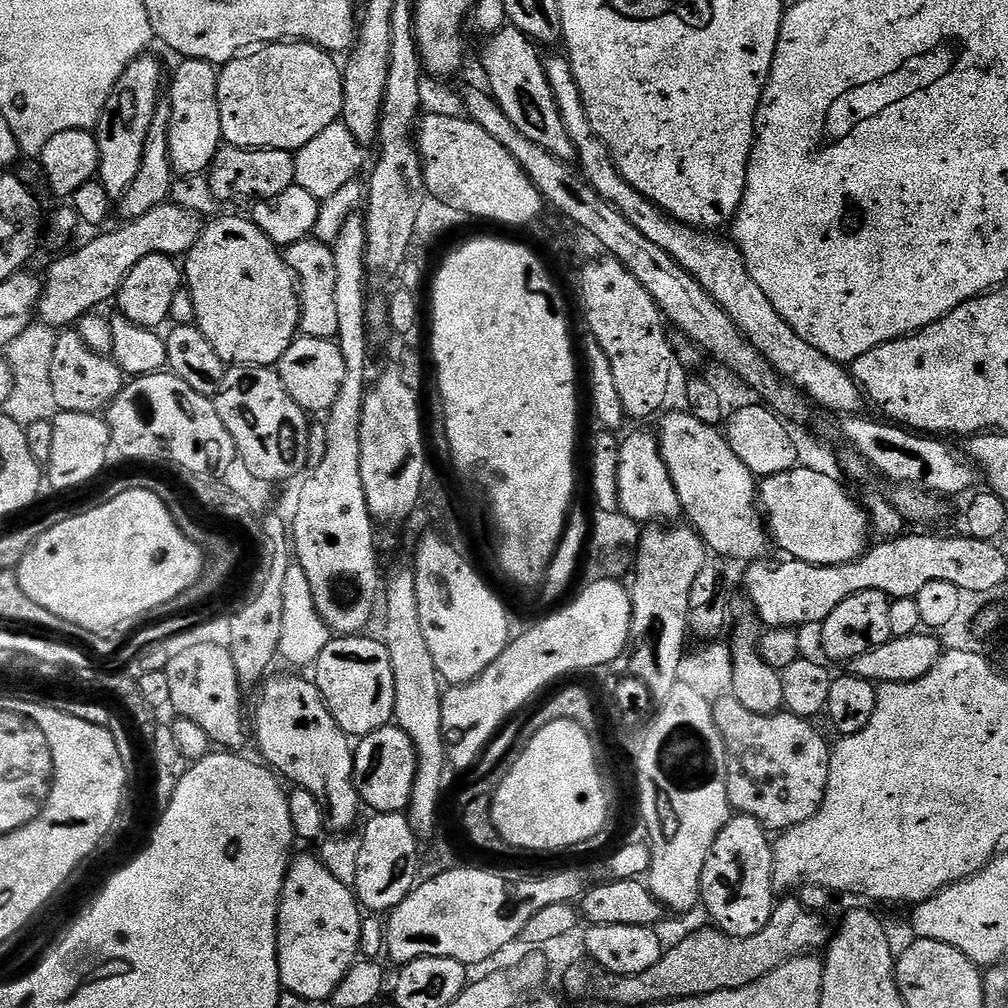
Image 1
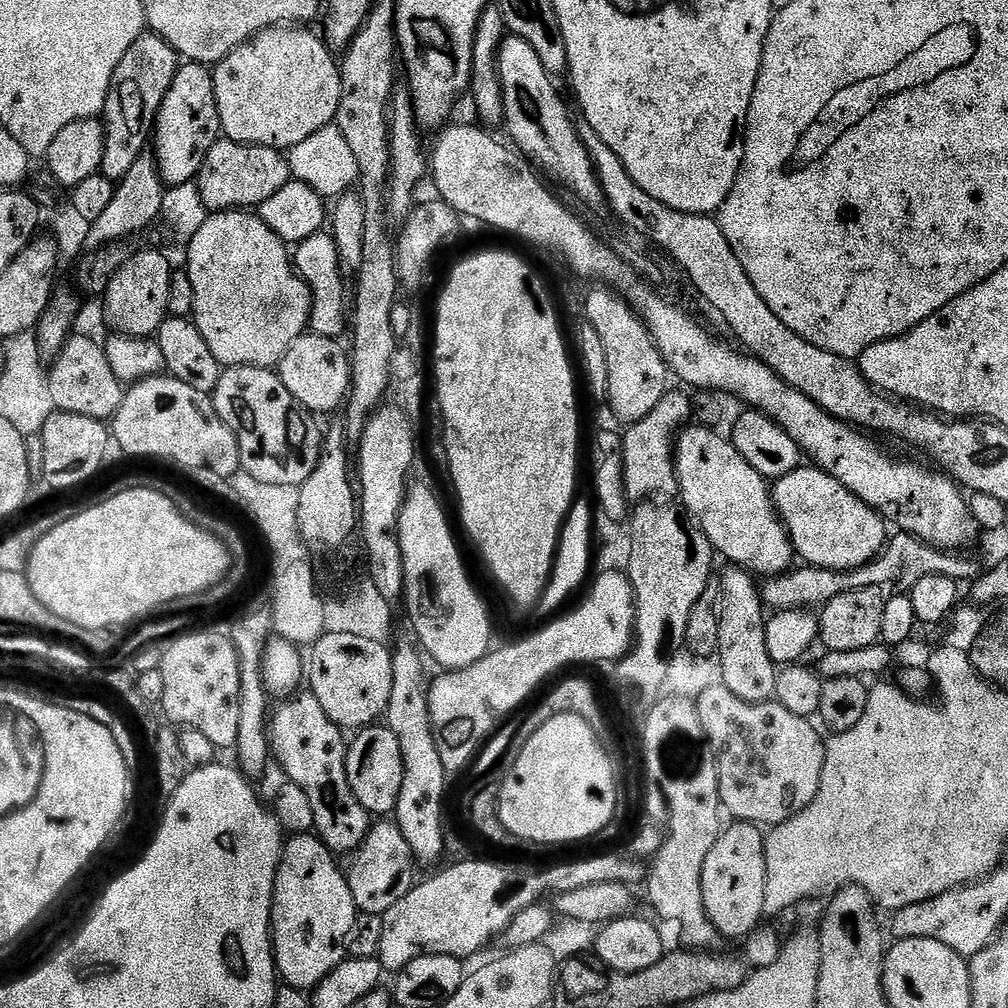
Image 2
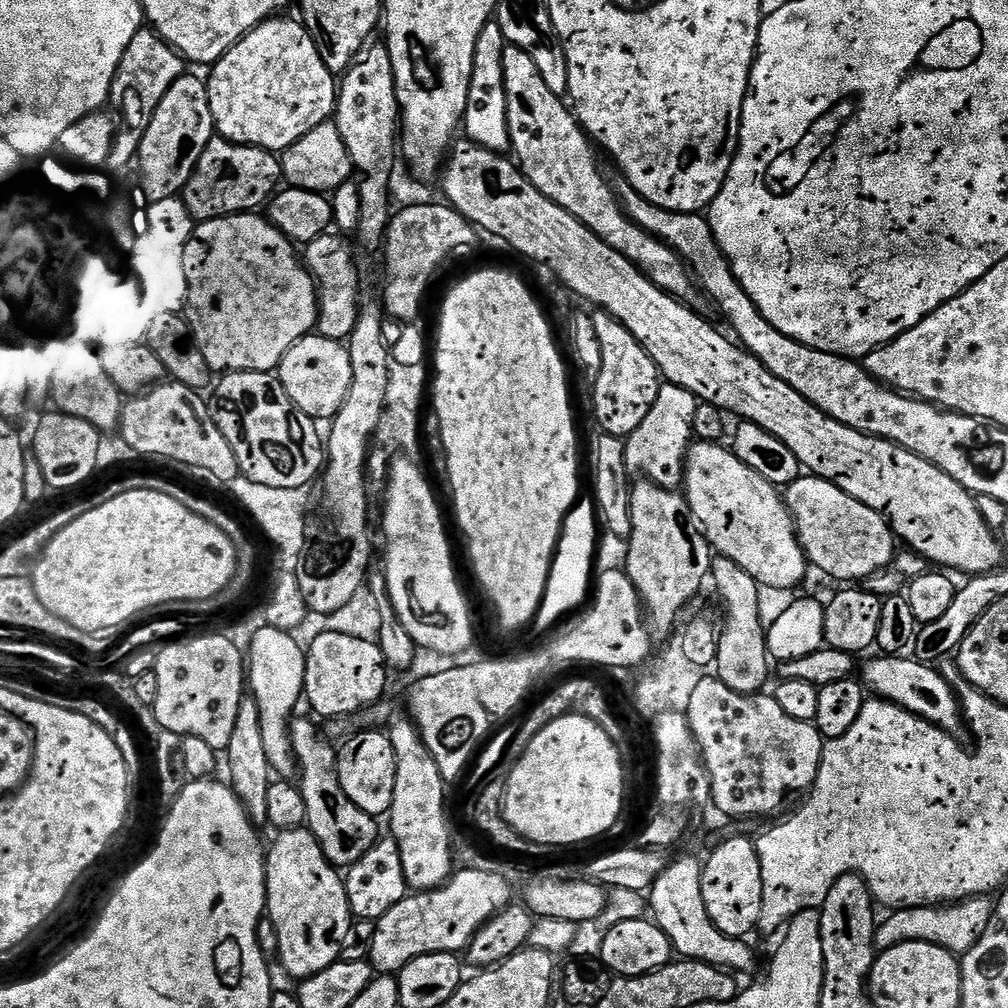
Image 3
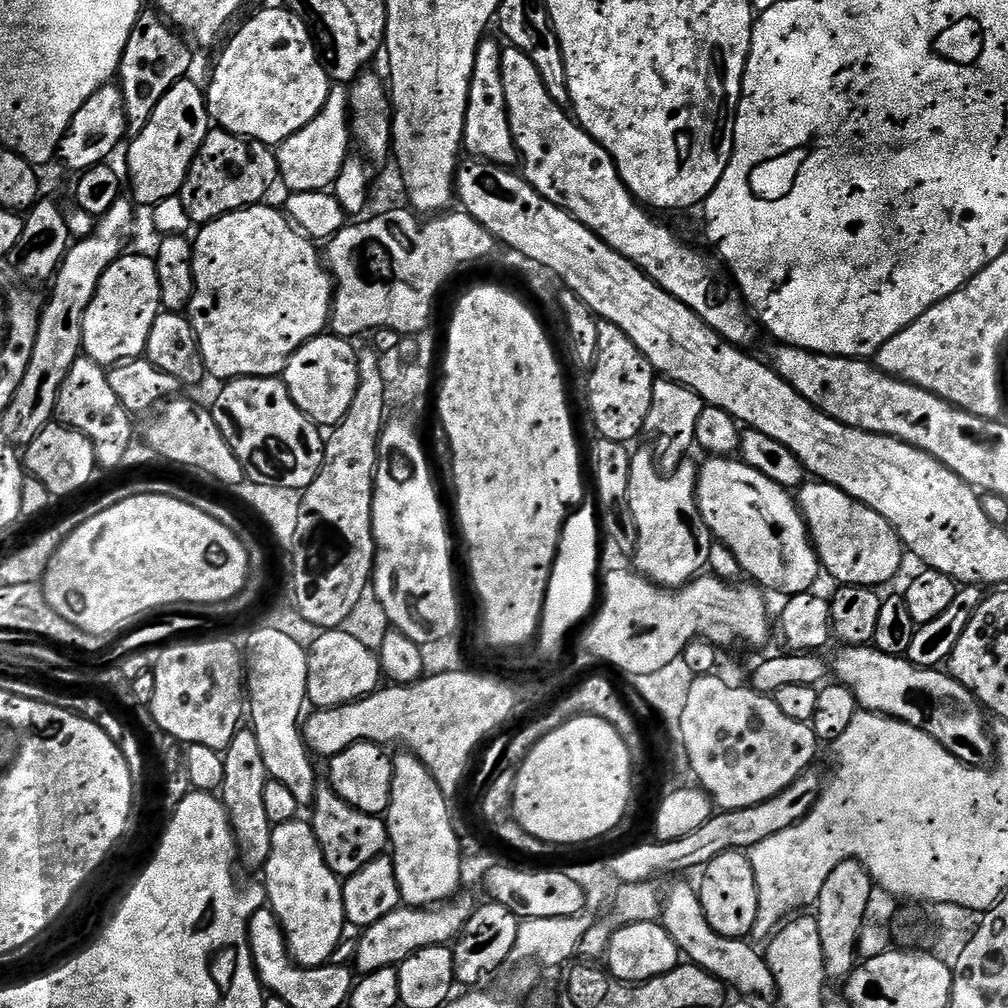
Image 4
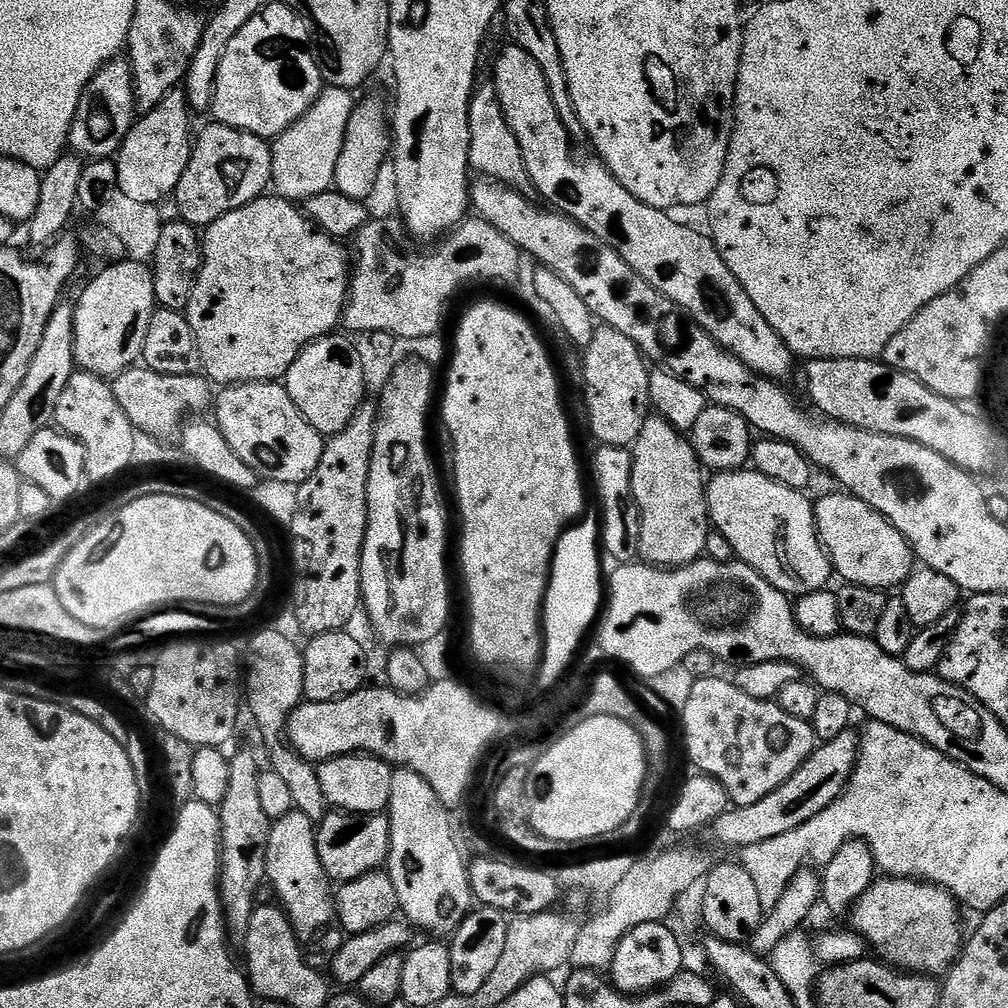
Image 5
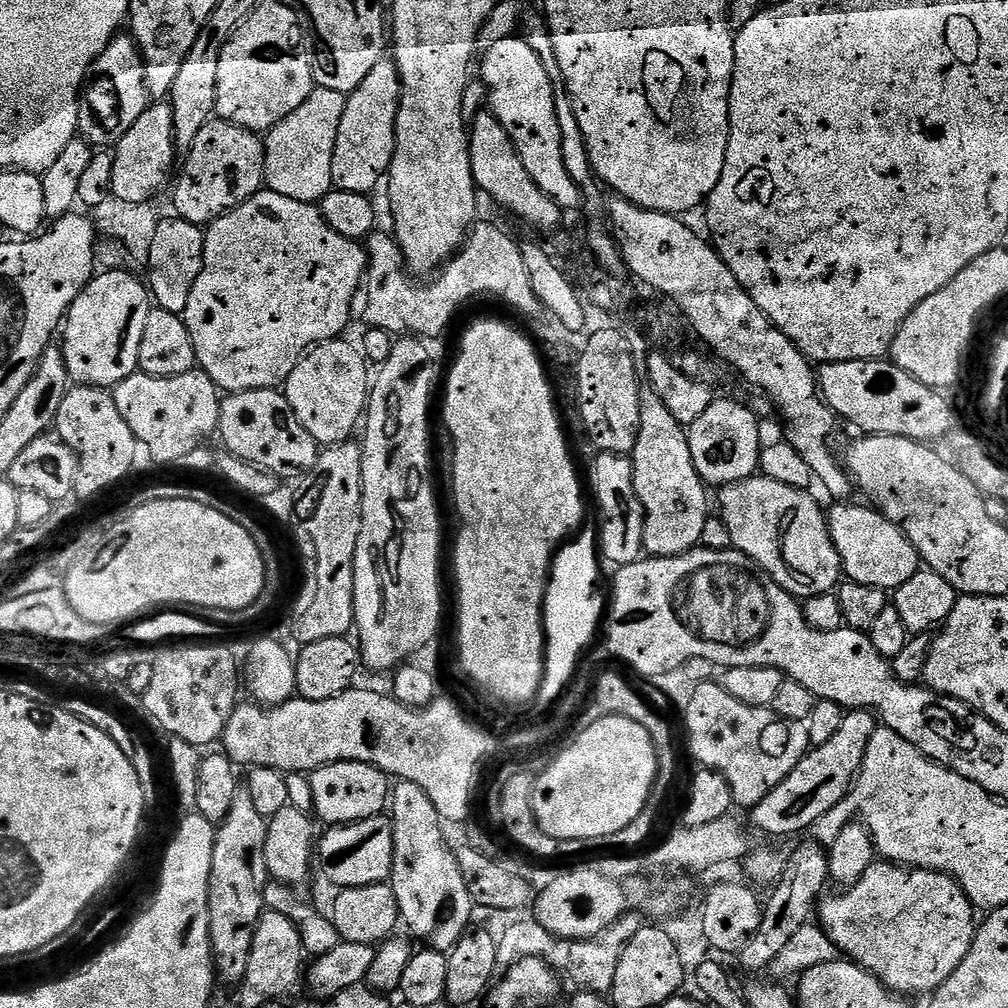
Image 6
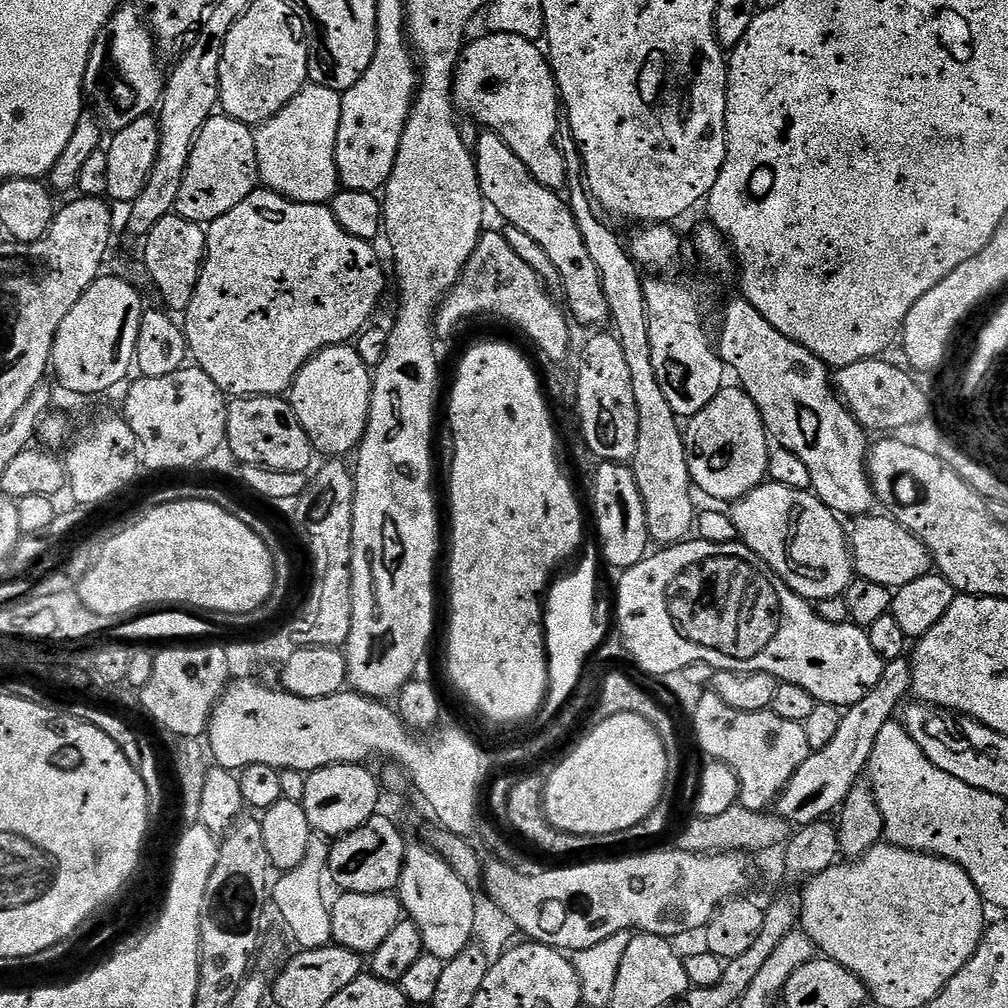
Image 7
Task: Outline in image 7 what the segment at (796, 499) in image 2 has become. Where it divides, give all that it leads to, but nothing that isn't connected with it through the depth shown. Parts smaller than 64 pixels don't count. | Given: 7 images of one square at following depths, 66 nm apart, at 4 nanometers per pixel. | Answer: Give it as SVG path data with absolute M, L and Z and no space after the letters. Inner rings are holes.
M869 514L855 517L850 524L850 547L854 572L861 580L878 582L878 586L890 589L906 586L906 582L914 582L914 578L929 575L933 567L928 547L910 530L906 530L891 515L876 516Z

